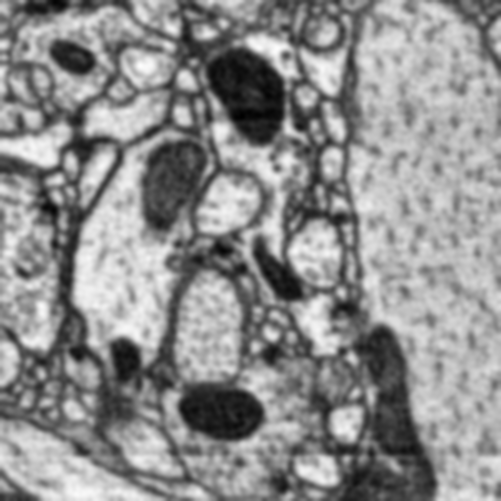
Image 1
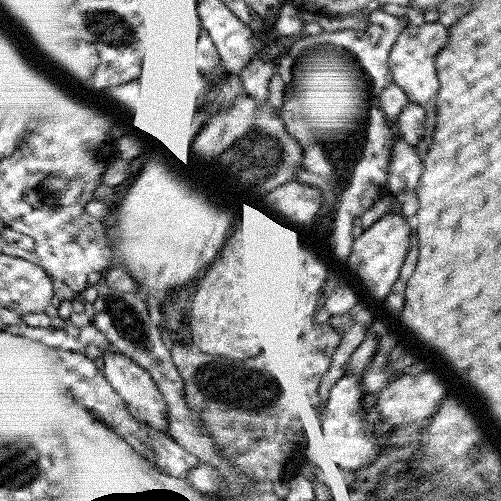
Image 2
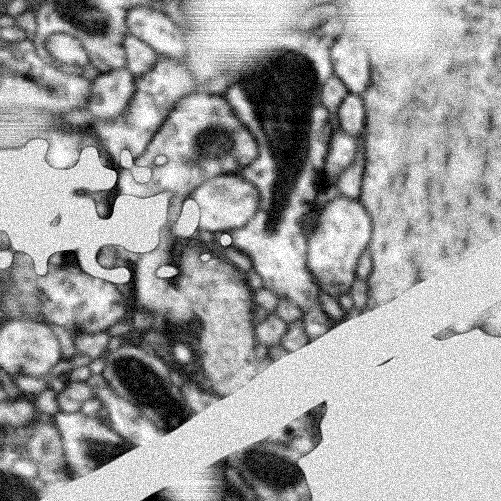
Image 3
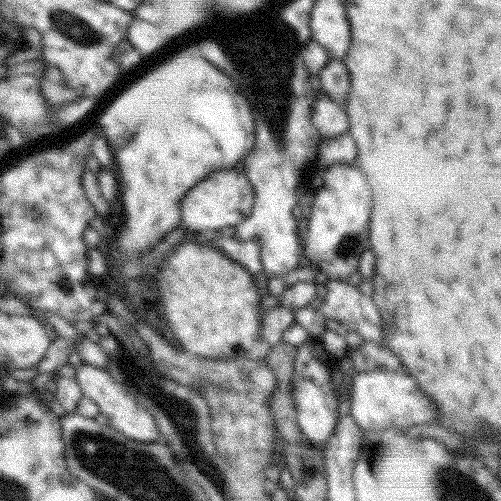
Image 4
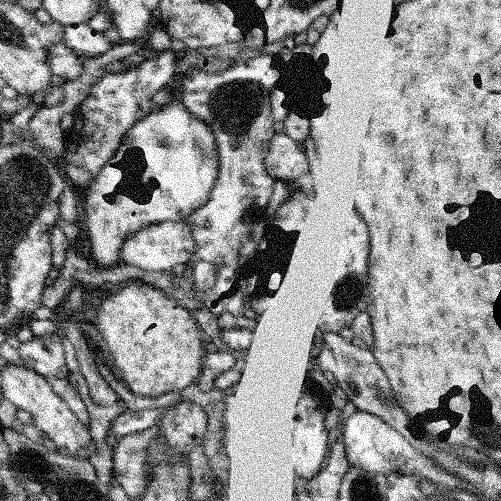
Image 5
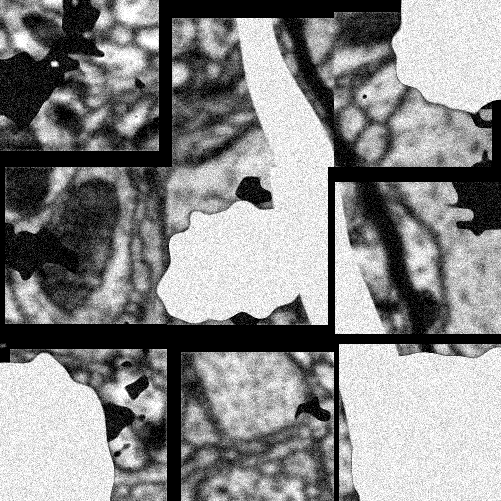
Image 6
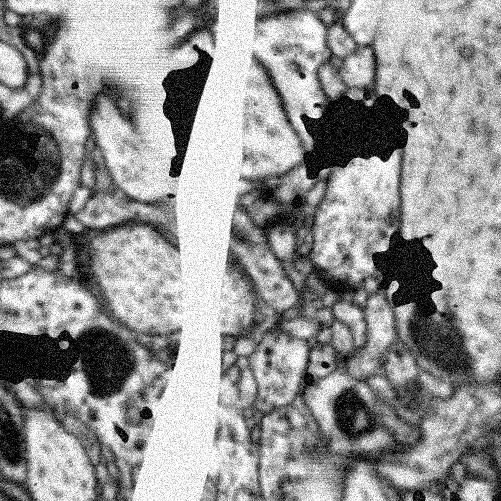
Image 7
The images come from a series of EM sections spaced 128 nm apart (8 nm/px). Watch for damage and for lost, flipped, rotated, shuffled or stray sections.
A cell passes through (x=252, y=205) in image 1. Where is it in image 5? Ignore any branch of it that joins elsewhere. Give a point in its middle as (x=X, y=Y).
(x=161, y=246)

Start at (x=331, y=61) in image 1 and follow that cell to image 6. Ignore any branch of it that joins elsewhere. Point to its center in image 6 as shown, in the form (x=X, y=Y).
(x=382, y=92)

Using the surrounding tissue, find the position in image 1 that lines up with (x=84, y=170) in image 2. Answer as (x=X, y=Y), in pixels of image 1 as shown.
(x=51, y=228)

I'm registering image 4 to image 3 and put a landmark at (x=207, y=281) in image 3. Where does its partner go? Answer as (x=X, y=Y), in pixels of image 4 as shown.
(x=211, y=277)

